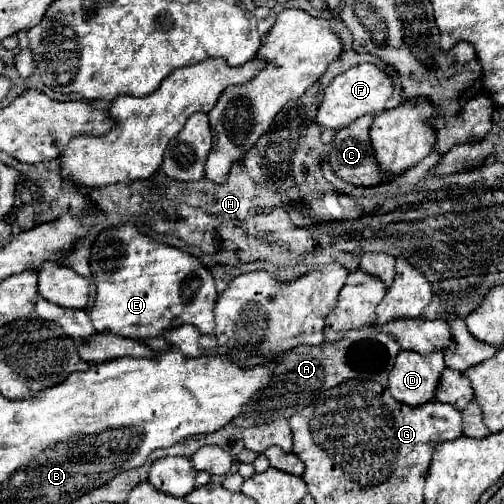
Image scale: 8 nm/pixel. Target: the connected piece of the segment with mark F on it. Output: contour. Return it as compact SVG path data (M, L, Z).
M358 64L346 70L344 74L336 76L332 84L326 88L324 100L318 108L316 122L322 124L324 128L340 130L364 114L372 114L372 116L380 114L386 108L386 102L392 96L392 92L394 92L392 76L388 76L384 70L380 70L374 64Z

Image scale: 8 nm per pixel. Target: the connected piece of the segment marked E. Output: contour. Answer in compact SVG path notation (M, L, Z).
M136 224L106 228L96 236L92 242L90 272L96 284L96 298L90 308L96 332L152 338L182 324L192 324L204 334L212 334L216 328L212 310L218 292L210 268L180 248L152 244Z

